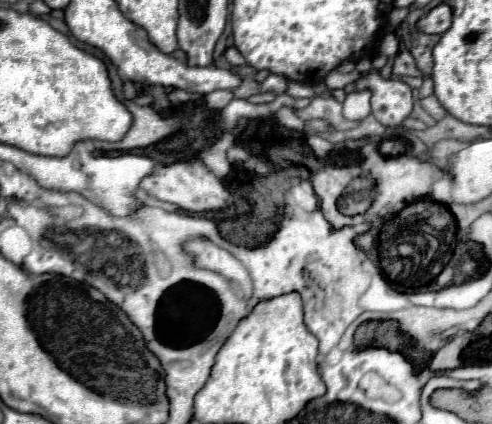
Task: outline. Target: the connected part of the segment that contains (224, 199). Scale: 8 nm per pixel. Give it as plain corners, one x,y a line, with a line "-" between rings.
200,158
190,160
190,162
174,162
170,166
160,166
154,174
146,176
146,180
140,182
140,190
158,198
158,200
172,202
178,208
188,210
188,212
220,210
228,202
232,204
236,200

